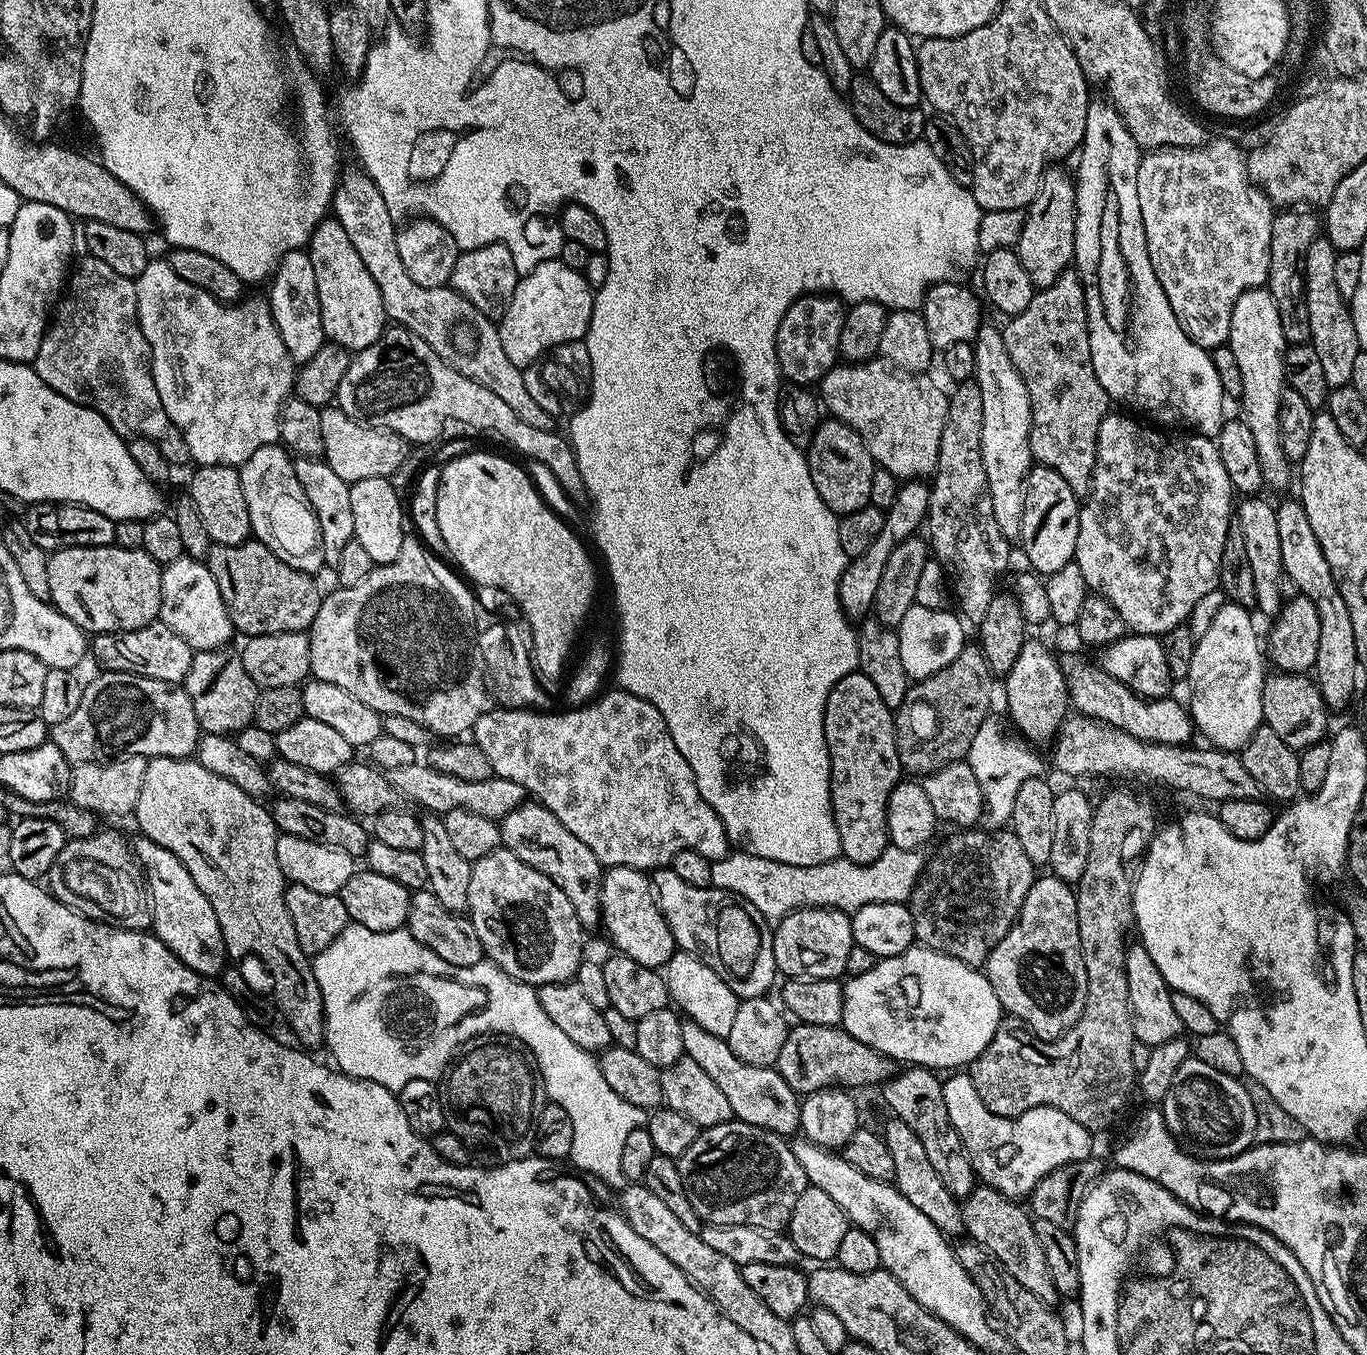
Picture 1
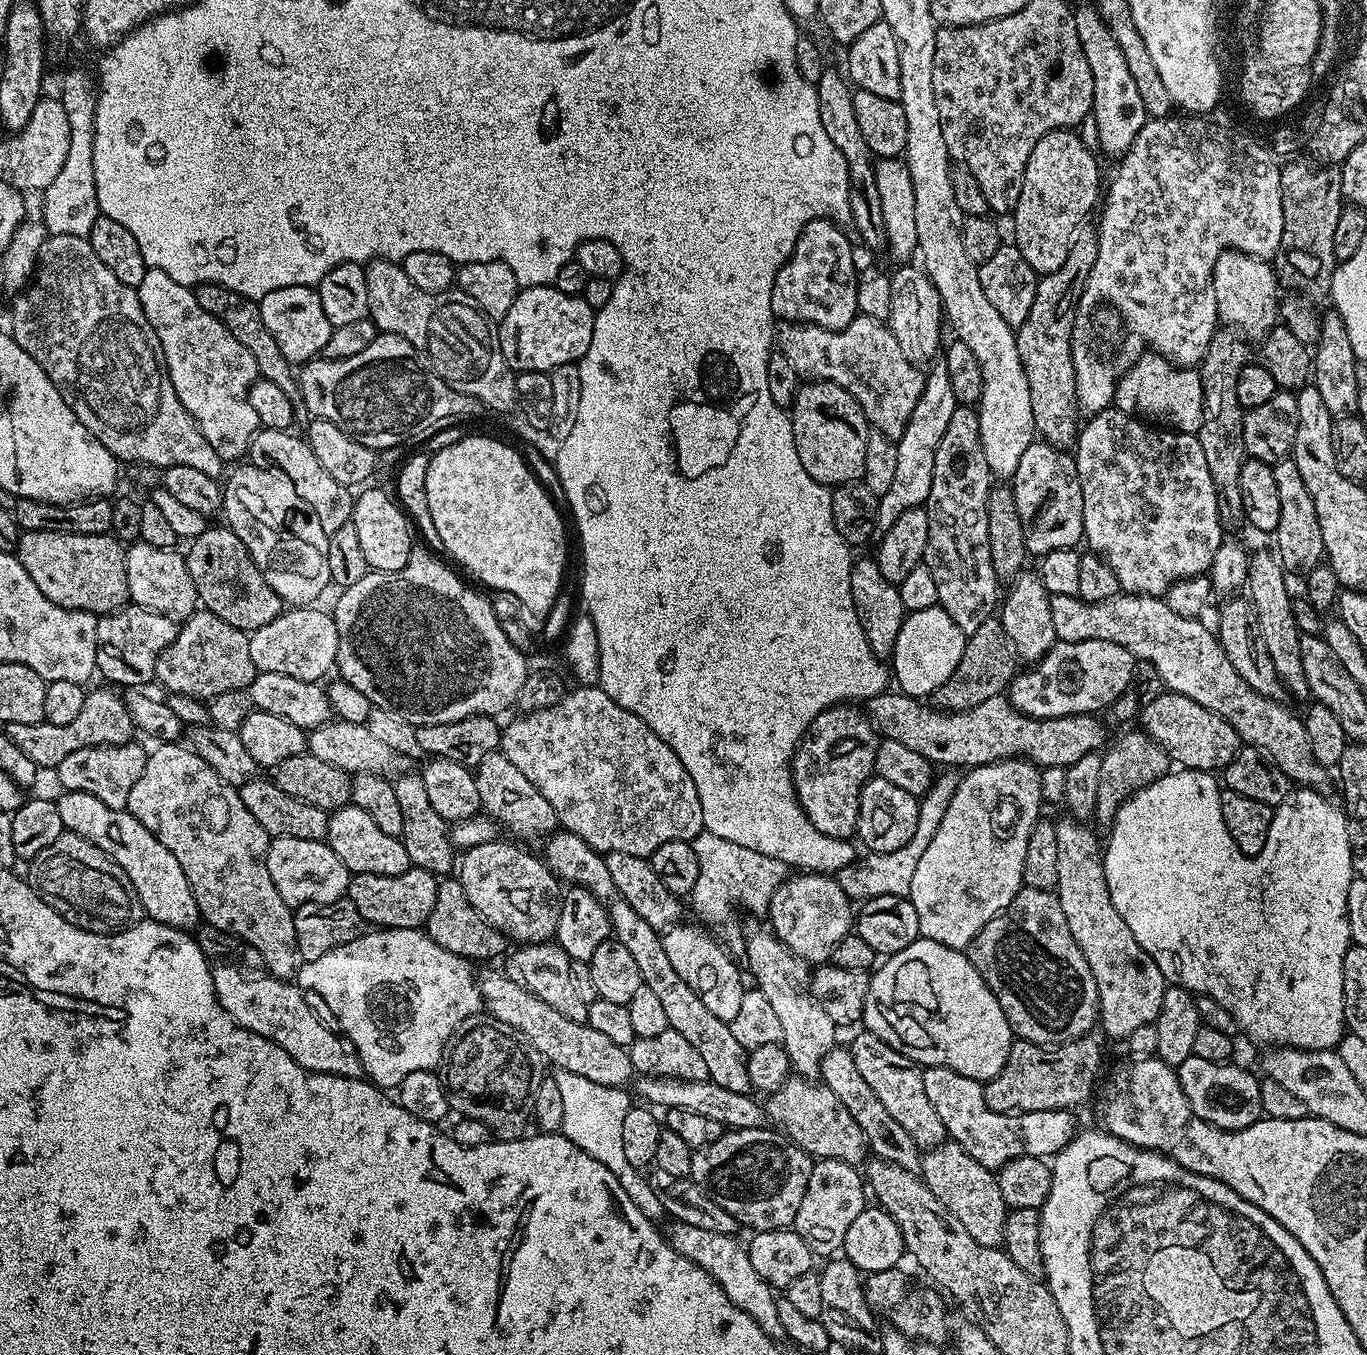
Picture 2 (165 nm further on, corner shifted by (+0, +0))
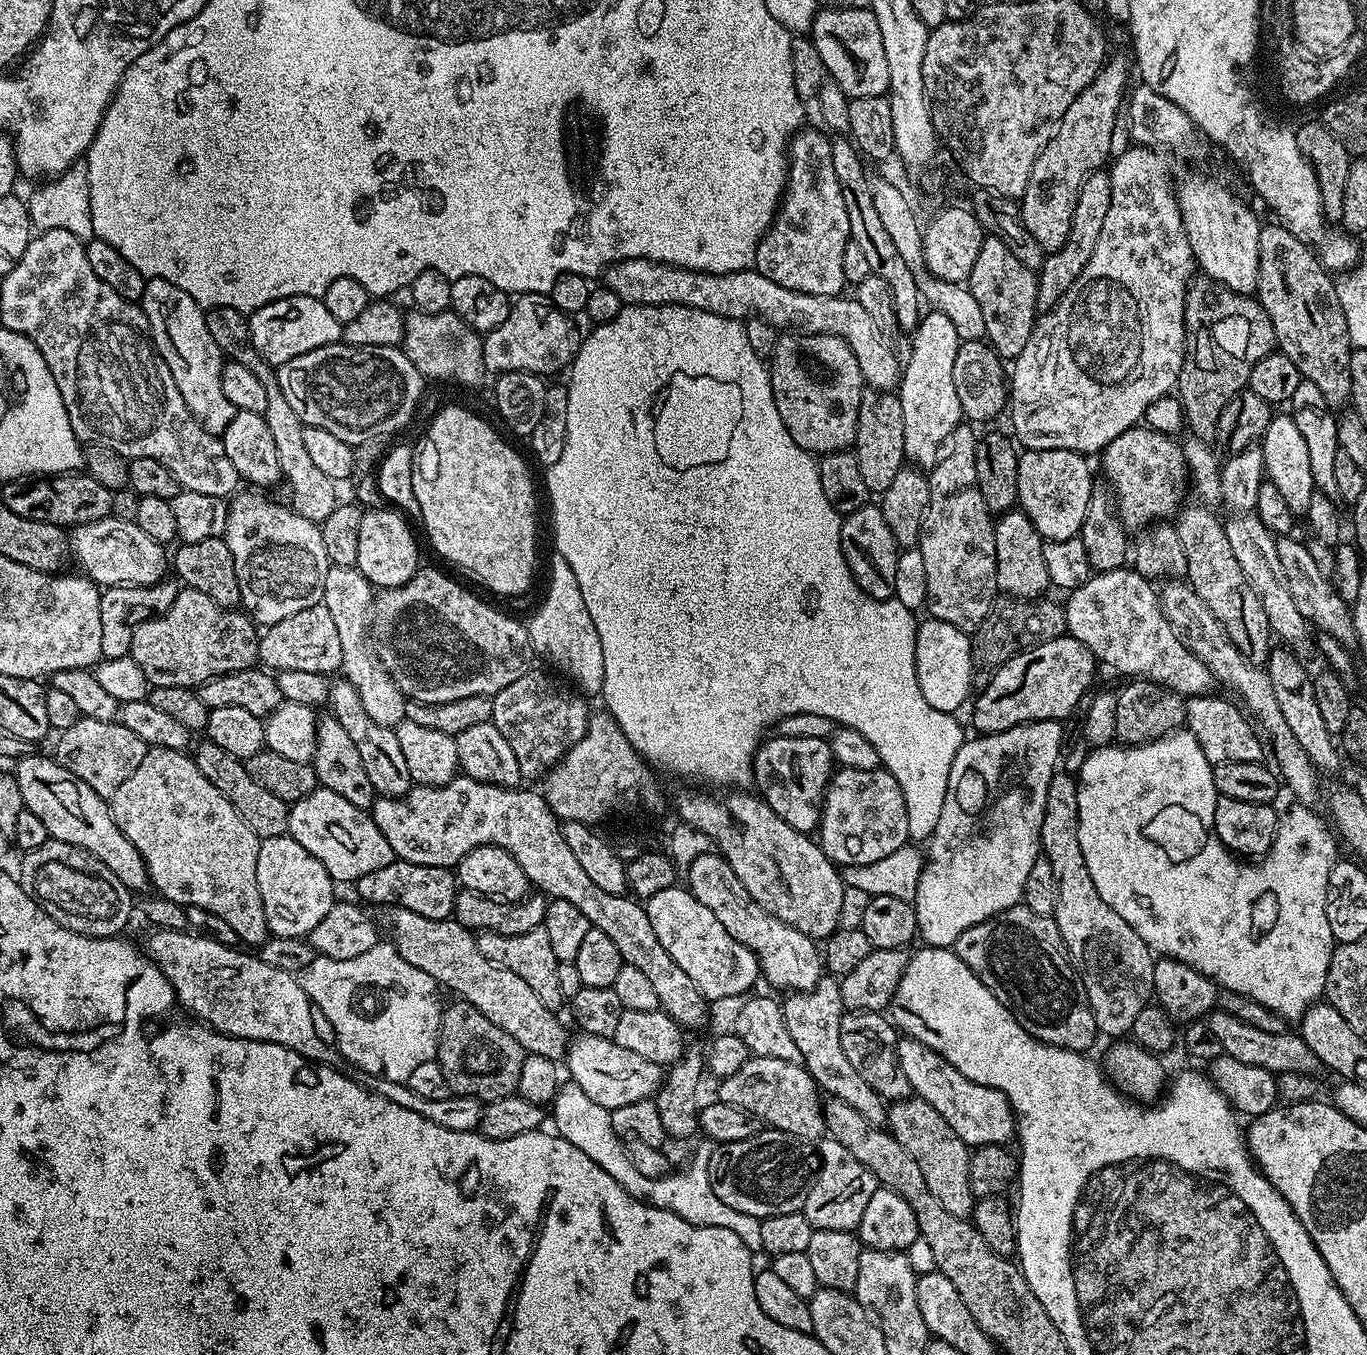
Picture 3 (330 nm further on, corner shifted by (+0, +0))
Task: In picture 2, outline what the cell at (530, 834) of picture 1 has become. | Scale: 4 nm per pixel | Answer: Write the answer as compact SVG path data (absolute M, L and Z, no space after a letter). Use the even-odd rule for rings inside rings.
M497 750L486 754L482 762L478 762L474 769L475 780L478 786L478 795L481 798L481 809L496 821L501 829L513 832L521 841L547 838L557 831L558 821L554 806L542 798L538 786L510 762L503 752Z

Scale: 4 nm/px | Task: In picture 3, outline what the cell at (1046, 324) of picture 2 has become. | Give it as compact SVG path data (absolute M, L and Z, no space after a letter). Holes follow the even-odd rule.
M1097 170L1084 179L1084 184L1080 187L1080 197L1074 206L1070 234L1057 252L1045 255L1044 267L1038 272L1036 307L1041 313L1051 312L1056 303L1066 294L1066 290L1070 290L1078 274L1086 270L1086 262L1090 262L1090 254L1094 254L1094 246L1098 246L1098 238L1102 234L1102 222L1106 222L1106 210L1110 210L1111 185L1111 175L1104 170Z

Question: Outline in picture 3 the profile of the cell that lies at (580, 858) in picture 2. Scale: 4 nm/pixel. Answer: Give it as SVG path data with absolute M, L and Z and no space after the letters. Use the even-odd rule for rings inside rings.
M457 774L446 785L417 784L405 796L380 796L372 803L370 815L378 830L382 830L386 842L390 842L396 857L411 864L452 870L467 852L483 844L493 844L506 850L516 859L518 866L522 866L529 885L536 887L537 884L541 888L537 889L551 899L565 900L578 906L591 927L610 934L625 963L638 966L638 970L646 974L646 978L654 986L654 994L658 994L660 1008L670 1019L685 1029L698 1027L708 1012L706 997L698 990L698 986L694 986L690 974L686 974L686 970L682 970L682 966L678 966L678 962L674 962L674 958L666 954L662 942L658 942L658 934L654 934L654 926L650 926L647 907L631 895L615 896L606 894L606 890L598 890L598 886L590 882L586 870L582 870L578 858L574 858L570 846L566 846L566 838L562 838L560 833L561 821L554 815L547 800L539 791L524 791L523 787L503 788L500 784L478 782L469 776Z

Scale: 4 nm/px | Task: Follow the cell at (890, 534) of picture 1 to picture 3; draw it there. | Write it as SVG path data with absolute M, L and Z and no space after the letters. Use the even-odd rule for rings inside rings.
M933 310L921 315L914 335L912 353L908 360L906 356L898 389L904 423L904 455L913 465L931 470L936 467L952 433L964 420L956 385L956 360L962 341L950 318Z

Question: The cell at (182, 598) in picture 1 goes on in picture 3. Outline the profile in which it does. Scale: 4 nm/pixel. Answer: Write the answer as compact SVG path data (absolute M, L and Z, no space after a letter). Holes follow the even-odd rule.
M107 516L98 522L77 524L70 536L70 548L74 558L80 562L83 575L93 584L104 588L121 586L146 586L165 579L170 568L170 556L165 545L154 542L150 534L136 525L134 520L123 520L117 516Z

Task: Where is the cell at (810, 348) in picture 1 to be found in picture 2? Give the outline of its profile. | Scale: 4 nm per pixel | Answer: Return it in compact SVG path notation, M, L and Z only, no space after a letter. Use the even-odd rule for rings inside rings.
M827 218L811 220L805 228L801 228L800 237L790 254L790 258L784 261L778 274L774 278L770 306L772 315L777 321L791 322L793 324L813 324L822 326L826 330L841 332L861 311L858 306L858 263L852 253L852 244L848 236L843 232L841 225L835 220Z

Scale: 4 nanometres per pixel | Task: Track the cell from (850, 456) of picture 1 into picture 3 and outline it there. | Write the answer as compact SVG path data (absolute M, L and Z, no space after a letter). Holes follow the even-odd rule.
M785 331L777 339L776 349L770 358L770 375L774 406L778 406L778 414L782 414L786 430L790 430L790 438L794 438L794 442L798 442L802 450L813 454L827 454L842 452L855 445L858 406L865 394L866 385L858 358L854 358L854 350L850 350L845 340L831 336L829 332Z

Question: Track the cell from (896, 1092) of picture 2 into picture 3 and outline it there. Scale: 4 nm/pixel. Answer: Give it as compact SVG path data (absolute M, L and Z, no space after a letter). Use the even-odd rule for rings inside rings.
M845 1011L840 1018L840 1037L842 1051L846 1053L850 1066L854 1066L854 1070L858 1070L858 1074L862 1074L866 1083L885 1101L907 1100L913 1095L910 1082L906 1074L902 1074L902 1066L898 1062L898 1032L887 1015L879 1012Z

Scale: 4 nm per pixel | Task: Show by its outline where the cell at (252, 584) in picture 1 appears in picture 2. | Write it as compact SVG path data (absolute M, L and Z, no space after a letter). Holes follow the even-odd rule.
M227 526L205 527L204 532L193 538L187 548L186 559L190 578L194 578L196 599L207 611L218 614L218 618L222 618L222 622L230 622L230 626L251 634L254 630L266 626L266 622L274 622L274 618L278 618L280 613L285 611L284 601L274 594L274 590L270 590L266 578L262 578L258 566L254 566L242 538L238 538L238 534L234 534L231 528Z

